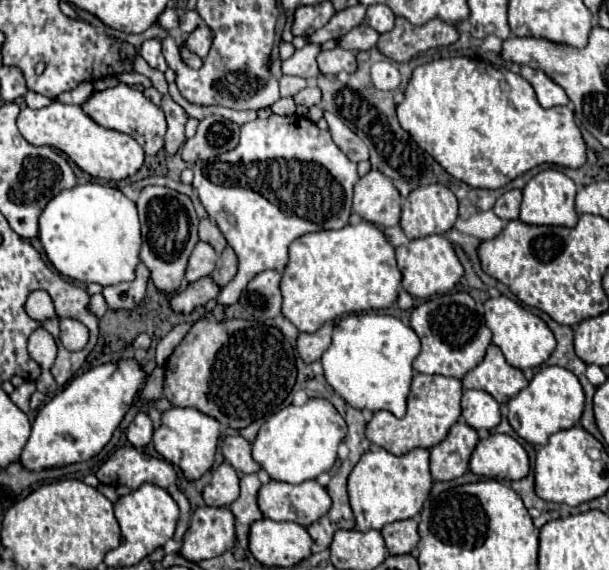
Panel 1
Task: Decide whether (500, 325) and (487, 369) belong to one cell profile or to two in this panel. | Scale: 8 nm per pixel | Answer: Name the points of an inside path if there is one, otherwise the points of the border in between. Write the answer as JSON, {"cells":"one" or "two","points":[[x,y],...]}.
{"cells":"two","points":[[492,344],[499,347],[509,365],[525,372]]}

